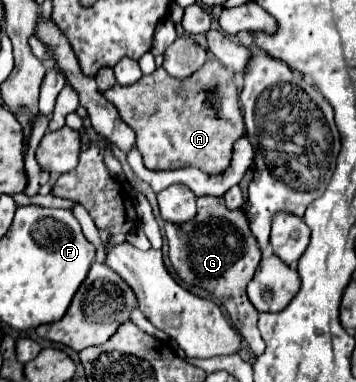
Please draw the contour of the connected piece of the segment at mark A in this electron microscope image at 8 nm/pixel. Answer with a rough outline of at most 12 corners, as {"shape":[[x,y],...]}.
{"shape":[[157,68],[103,96],[147,170],[221,174],[245,134],[233,72]]}

